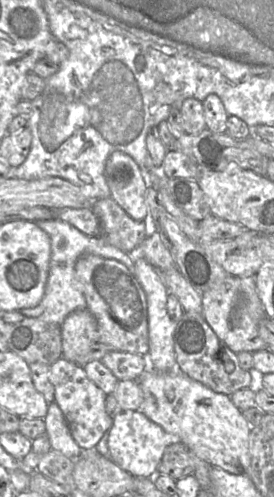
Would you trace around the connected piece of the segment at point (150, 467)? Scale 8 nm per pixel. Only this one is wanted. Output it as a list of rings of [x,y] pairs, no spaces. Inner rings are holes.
[[[123,410],[113,417],[109,430],[109,458],[121,469],[136,478],[154,478],[157,475],[165,448],[174,441],[160,425],[138,410]]]

